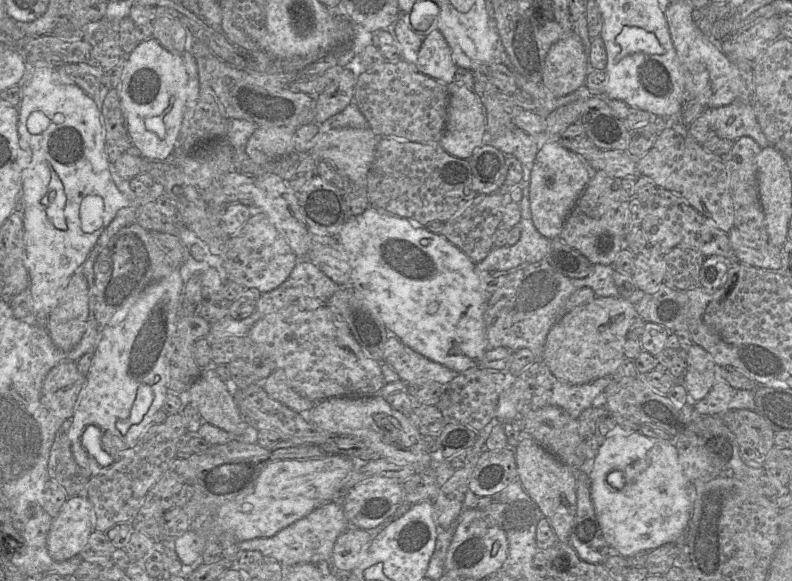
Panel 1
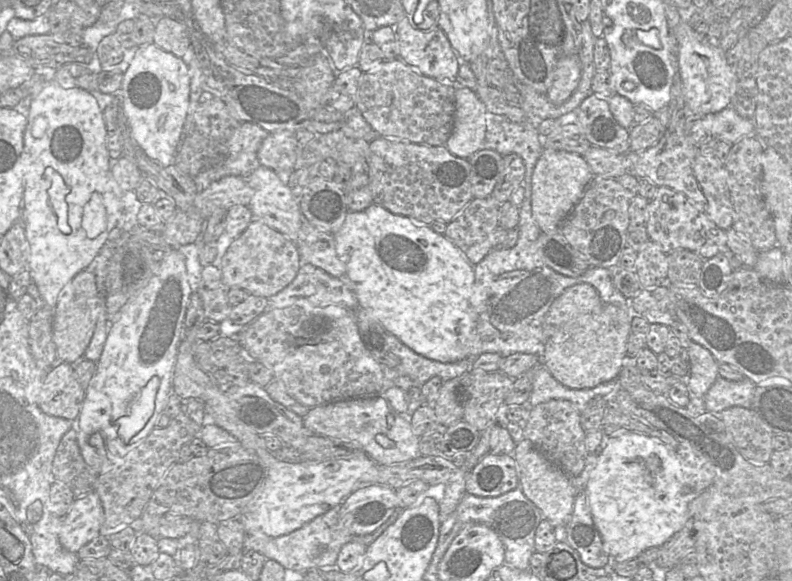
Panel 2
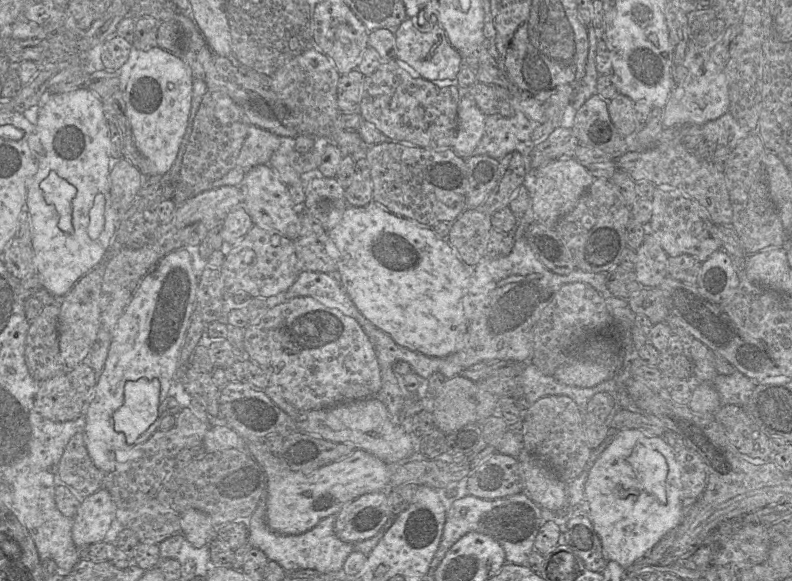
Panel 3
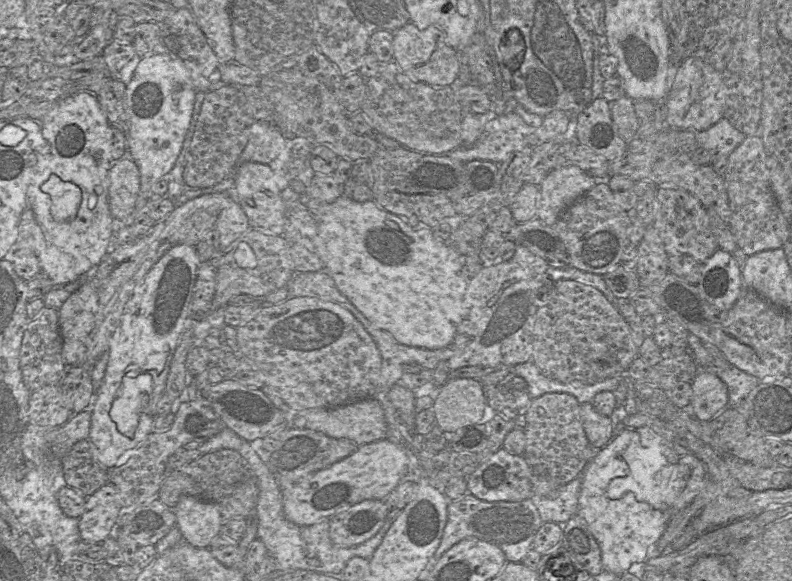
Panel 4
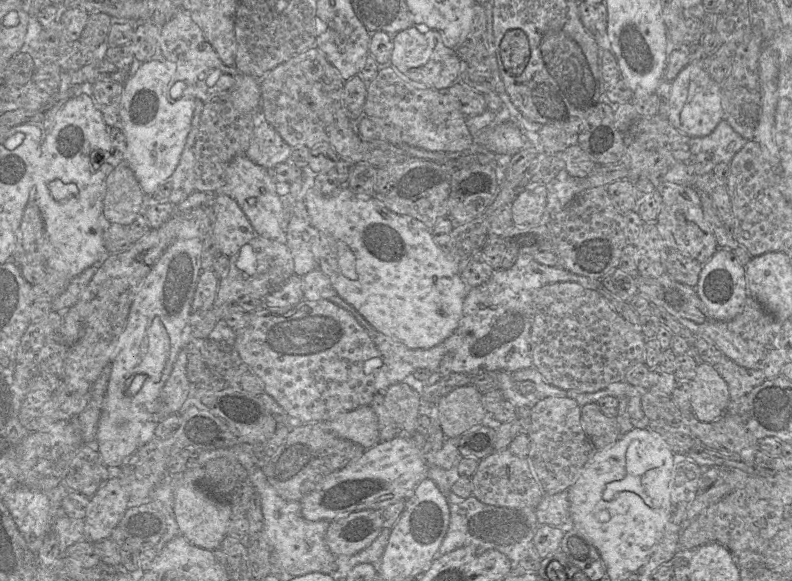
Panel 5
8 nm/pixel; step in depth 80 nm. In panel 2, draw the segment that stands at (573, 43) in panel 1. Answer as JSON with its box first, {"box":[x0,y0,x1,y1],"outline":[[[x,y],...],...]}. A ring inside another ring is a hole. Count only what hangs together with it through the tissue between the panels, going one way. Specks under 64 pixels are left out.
{"box":[547,55,581,106],"outline":[[[579,55],[559,58],[555,66],[552,85],[547,92],[548,99],[556,106],[564,104],[578,87],[581,72]]]}

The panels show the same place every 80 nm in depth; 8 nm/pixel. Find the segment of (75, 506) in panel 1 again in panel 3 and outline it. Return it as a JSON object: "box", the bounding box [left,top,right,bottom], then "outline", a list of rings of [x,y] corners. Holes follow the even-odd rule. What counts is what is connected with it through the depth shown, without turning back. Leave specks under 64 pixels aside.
{"box":[72,487,116,548],"outline":[[[102,487],[85,497],[73,518],[72,538],[77,548],[106,541],[115,530],[116,506]]]}

